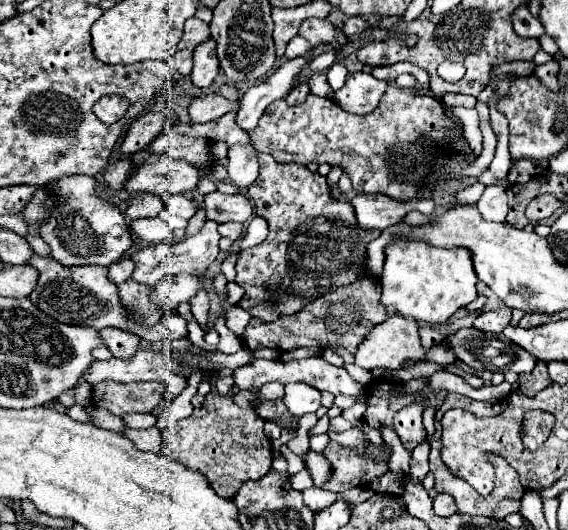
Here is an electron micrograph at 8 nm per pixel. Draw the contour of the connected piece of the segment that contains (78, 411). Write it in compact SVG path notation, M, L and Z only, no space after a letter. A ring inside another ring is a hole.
M74 404L72 408L68 408L68 416L70 416L72 420L76 420L76 422L92 424L92 416L90 416L90 412L88 412L84 406L80 406L80 404Z

